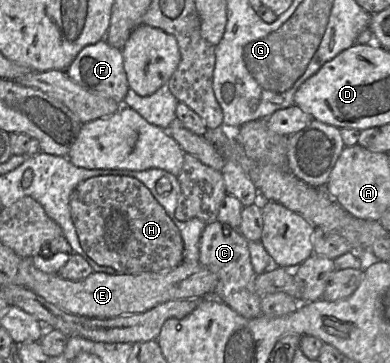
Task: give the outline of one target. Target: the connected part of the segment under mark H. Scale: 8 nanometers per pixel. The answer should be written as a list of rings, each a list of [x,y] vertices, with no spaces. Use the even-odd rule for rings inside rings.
[[[96,176],[79,183],[70,195],[70,213],[75,226],[77,236],[82,249],[98,265],[112,267],[116,273],[120,274],[141,274],[146,272],[158,272],[167,269],[173,269],[183,262],[184,244],[180,231],[168,216],[165,209],[153,197],[150,190],[138,179],[131,176]]]

